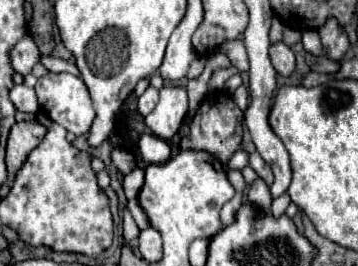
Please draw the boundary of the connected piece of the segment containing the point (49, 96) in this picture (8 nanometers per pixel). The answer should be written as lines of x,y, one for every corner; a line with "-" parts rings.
46,73
34,87
46,115
74,135
86,135
94,107
84,81
70,73

